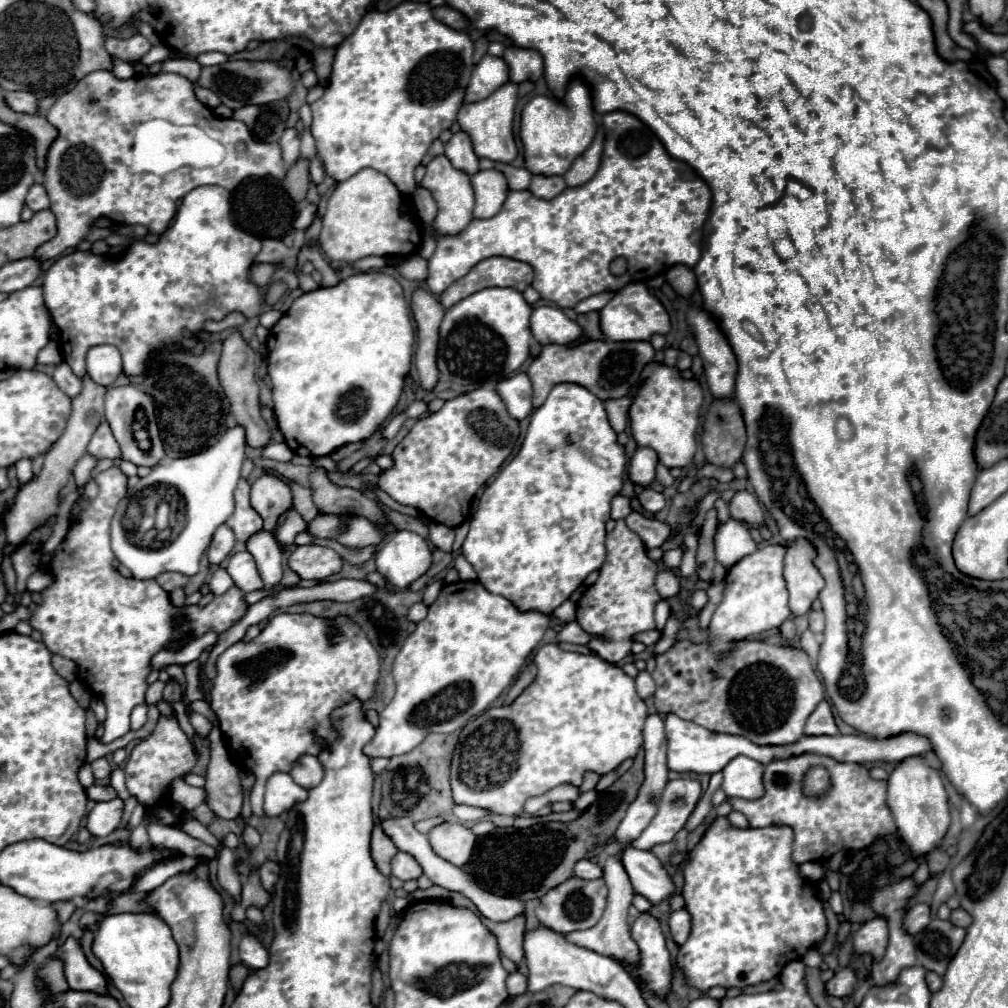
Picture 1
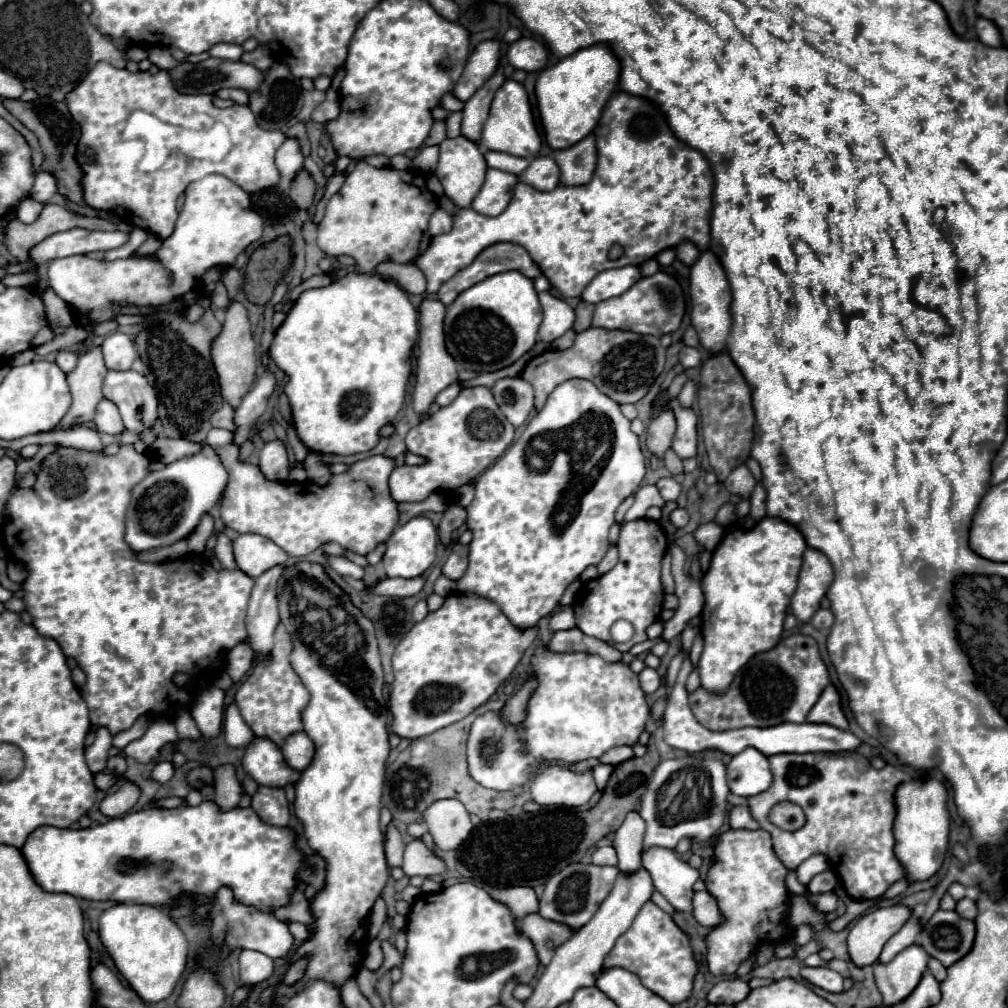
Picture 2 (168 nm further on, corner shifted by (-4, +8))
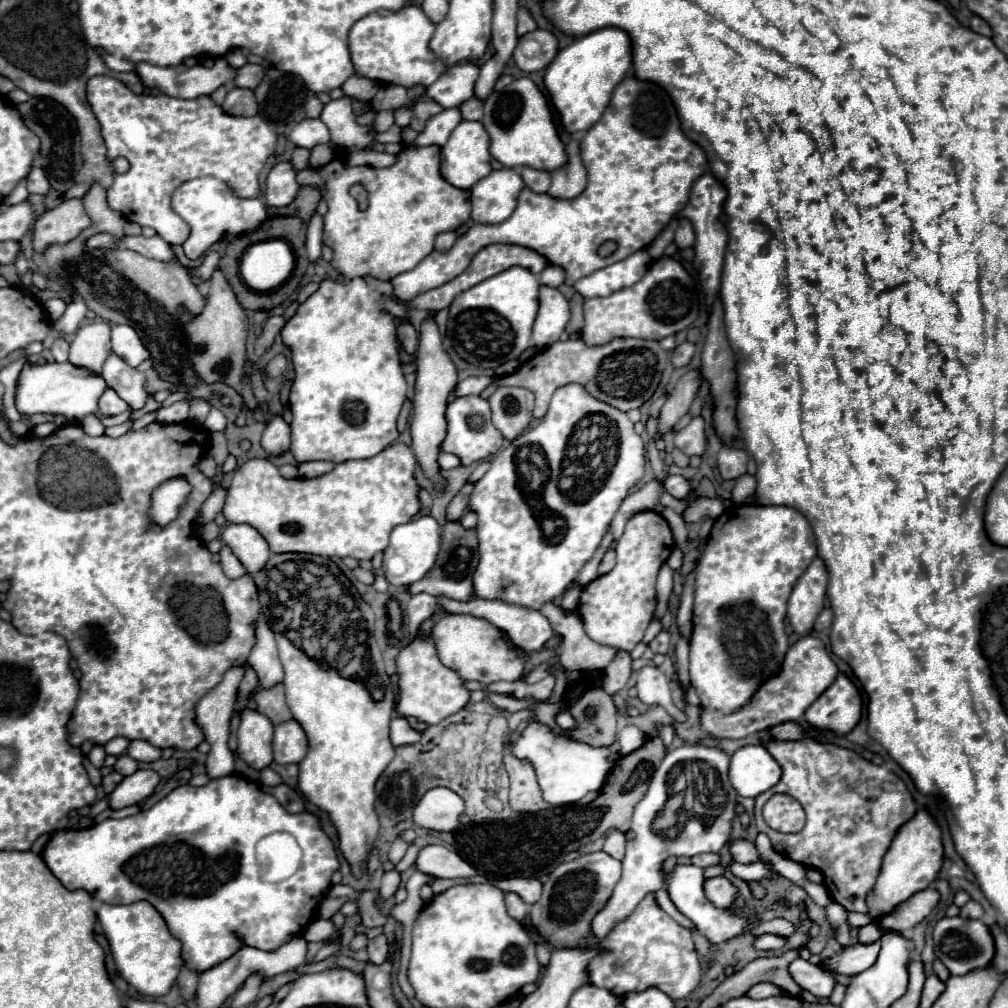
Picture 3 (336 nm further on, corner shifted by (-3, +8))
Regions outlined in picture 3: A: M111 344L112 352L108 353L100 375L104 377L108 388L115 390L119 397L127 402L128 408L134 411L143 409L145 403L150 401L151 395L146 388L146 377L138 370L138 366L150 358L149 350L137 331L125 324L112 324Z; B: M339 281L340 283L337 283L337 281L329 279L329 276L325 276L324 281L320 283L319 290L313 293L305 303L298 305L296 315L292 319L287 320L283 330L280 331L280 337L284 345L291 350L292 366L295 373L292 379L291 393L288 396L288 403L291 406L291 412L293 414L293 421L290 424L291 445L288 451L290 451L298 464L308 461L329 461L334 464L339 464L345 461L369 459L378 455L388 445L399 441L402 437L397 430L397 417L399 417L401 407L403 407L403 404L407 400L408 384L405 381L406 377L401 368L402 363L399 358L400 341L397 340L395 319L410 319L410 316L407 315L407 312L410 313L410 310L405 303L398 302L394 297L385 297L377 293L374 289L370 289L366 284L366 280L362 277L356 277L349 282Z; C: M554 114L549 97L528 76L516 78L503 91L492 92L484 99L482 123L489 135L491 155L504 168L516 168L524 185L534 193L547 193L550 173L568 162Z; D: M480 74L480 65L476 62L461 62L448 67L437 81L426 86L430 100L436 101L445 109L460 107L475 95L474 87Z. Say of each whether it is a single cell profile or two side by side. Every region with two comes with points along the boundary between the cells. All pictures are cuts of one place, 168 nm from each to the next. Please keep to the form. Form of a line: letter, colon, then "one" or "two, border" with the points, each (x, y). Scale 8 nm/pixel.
A: two, border (112, 352), (117, 353), (130, 366), (137, 368)
B: one
C: two, border (517, 169), (520, 166), (531, 166), (549, 173)
D: one

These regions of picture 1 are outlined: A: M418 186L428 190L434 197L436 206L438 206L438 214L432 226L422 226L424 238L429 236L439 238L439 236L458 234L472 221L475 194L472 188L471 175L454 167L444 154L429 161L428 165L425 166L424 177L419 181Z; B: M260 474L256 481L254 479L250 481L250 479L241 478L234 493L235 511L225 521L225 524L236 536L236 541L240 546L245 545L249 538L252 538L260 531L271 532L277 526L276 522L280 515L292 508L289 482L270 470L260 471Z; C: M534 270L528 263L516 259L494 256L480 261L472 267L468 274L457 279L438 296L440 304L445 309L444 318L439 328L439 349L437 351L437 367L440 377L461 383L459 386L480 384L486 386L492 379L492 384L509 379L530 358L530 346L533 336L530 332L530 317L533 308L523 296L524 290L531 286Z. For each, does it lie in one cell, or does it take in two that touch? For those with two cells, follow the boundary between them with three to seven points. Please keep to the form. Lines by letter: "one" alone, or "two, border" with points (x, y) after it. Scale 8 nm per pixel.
A: one
B: two, border (251, 481), (249, 500), (251, 506), (261, 516), (264, 529)
C: two, border (522, 292), (511, 286), (487, 286), (472, 292), (445, 310)

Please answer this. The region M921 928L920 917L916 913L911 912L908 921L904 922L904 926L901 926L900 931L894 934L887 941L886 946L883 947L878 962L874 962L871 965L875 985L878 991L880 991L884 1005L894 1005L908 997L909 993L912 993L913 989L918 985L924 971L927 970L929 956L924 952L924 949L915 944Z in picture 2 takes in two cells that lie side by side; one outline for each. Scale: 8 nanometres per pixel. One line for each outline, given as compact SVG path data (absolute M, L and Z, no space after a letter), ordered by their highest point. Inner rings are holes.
M911 912L908 921L904 922L904 926L901 926L900 931L894 934L890 938L886 946L883 947L882 954L880 954L880 962L889 963L899 951L906 949L909 945L915 944L916 937L921 932L920 917L916 913Z
M913 944L899 951L889 963L874 962L871 968L883 1004L894 1005L908 997L927 970L928 960L924 949Z

